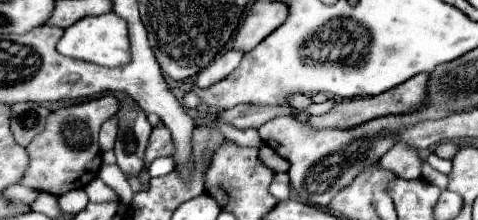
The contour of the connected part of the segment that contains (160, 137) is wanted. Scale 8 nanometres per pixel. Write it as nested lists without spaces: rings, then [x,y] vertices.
[[[156,127],[150,135],[150,143],[144,153],[144,169],[148,169],[148,165],[154,159],[168,157],[172,151],[174,151],[174,147],[172,147],[172,139],[170,139],[170,131],[166,127]]]

